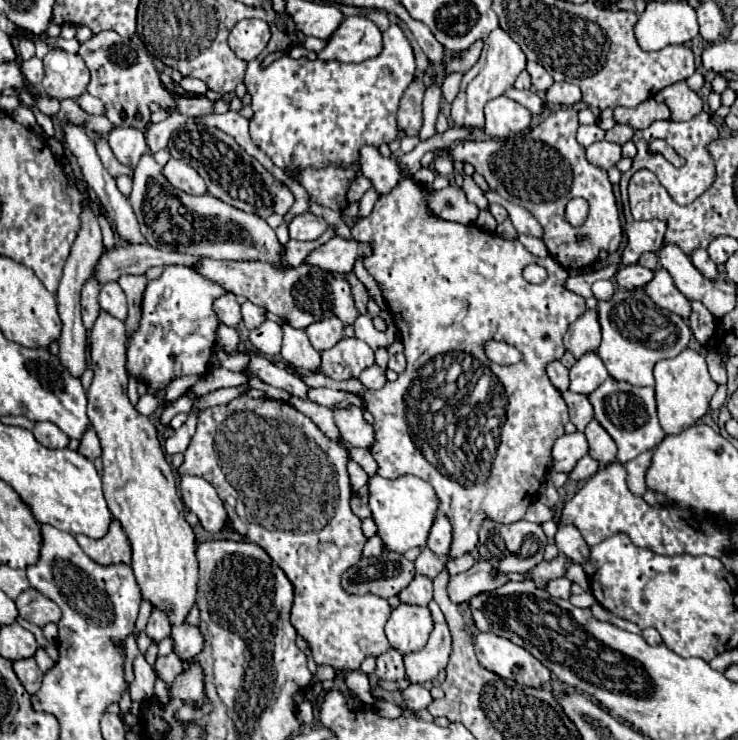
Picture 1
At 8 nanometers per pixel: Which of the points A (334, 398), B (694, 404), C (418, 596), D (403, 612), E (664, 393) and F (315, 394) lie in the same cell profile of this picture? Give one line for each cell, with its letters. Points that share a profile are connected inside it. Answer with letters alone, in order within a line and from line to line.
A F
B E
C
D

